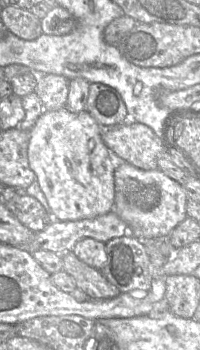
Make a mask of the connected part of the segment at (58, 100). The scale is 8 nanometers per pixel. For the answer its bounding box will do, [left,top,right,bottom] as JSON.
[35,74,69,111]

